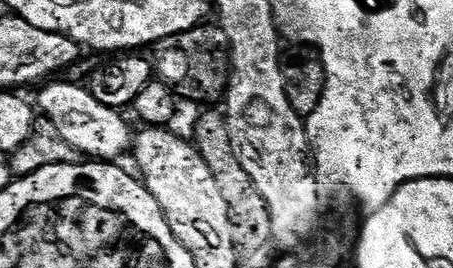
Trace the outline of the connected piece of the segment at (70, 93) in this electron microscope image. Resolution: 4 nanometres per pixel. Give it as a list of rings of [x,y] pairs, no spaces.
[[[61,79],[57,85],[47,85],[40,93],[40,109],[45,113],[47,124],[58,127],[58,135],[62,135],[66,143],[78,147],[88,159],[116,159],[119,153],[129,152],[134,133],[128,130],[117,110],[98,103],[83,84]]]

